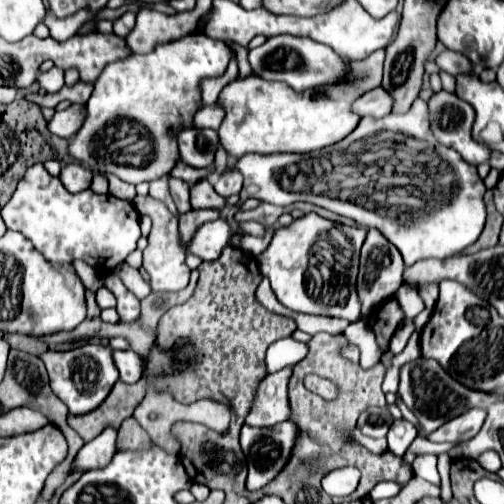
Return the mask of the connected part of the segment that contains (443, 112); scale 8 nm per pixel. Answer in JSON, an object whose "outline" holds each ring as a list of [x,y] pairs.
{"outline":[[[433,92],[427,102],[429,122],[433,136],[461,154],[461,158],[473,166],[489,160],[489,148],[471,138],[471,124],[475,120],[473,108],[451,92]]]}

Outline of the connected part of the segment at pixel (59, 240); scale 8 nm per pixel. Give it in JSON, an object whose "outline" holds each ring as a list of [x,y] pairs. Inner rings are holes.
{"outline":[[[33,164],[25,176],[21,178],[13,198],[1,208],[1,216],[3,216],[3,222],[7,228],[15,228],[19,232],[23,232],[31,242],[33,246],[43,254],[47,256],[47,260],[51,262],[59,262],[59,264],[71,264],[75,258],[83,258],[87,264],[91,264],[95,270],[107,274],[111,272],[119,262],[123,262],[127,258],[129,252],[135,250],[137,246],[137,240],[141,236],[141,230],[139,230],[139,214],[135,210],[135,206],[127,200],[119,200],[115,196],[101,196],[101,194],[95,194],[91,192],[91,188],[83,190],[83,192],[77,192],[77,194],[71,194],[59,178],[51,176],[43,164]]]}

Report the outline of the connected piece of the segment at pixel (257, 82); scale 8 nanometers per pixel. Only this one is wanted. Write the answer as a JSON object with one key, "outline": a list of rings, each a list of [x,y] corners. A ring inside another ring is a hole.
{"outline":[[[377,50],[371,56],[367,56],[365,60],[349,62],[351,74],[347,76],[347,80],[343,84],[323,86],[323,88],[301,92],[301,94],[297,94],[287,84],[263,80],[261,76],[255,76],[255,74],[249,74],[247,78],[235,78],[219,94],[219,104],[223,102],[223,106],[225,106],[225,118],[217,130],[221,148],[225,148],[225,152],[231,158],[241,158],[245,154],[265,156],[265,154],[279,154],[279,152],[313,152],[313,150],[319,150],[319,148],[325,148],[325,146],[331,146],[331,144],[343,140],[359,122],[359,118],[355,114],[351,114],[351,100],[355,100],[363,92],[369,92],[371,88],[379,86],[379,78],[383,74],[383,60],[385,60],[385,52]]]}

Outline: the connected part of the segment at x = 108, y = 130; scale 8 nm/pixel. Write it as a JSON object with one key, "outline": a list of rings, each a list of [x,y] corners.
{"outline":[[[197,32],[197,34],[189,34],[189,36],[185,36],[185,38],[179,38],[179,40],[175,40],[175,42],[159,44],[159,46],[155,46],[155,50],[149,52],[149,54],[133,54],[133,56],[125,58],[125,60],[107,64],[107,66],[103,68],[103,72],[99,74],[99,78],[95,80],[93,94],[91,94],[91,98],[89,98],[89,102],[87,102],[87,120],[85,120],[85,124],[83,124],[81,130],[69,140],[69,154],[71,154],[79,164],[91,168],[91,172],[109,172],[109,174],[119,176],[119,178],[125,180],[125,182],[131,182],[131,184],[139,184],[139,182],[143,182],[143,180],[149,182],[149,180],[155,180],[155,178],[161,178],[161,176],[169,174],[169,172],[173,170],[175,162],[179,160],[177,140],[171,138],[169,132],[171,132],[171,130],[181,132],[183,128],[191,128],[191,126],[193,126],[193,114],[199,110],[199,80],[201,80],[201,78],[221,76],[221,74],[225,72],[229,60],[231,60],[231,50],[229,50],[229,46],[227,46],[225,42],[211,40],[211,38],[207,38],[205,34]]]}

